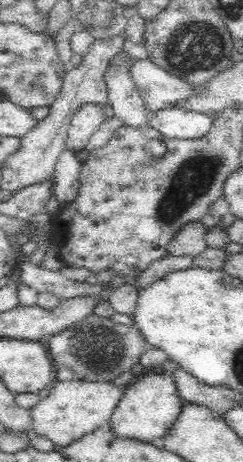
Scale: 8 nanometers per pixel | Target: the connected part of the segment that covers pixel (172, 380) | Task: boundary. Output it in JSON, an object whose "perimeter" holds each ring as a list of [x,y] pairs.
{"perimeter":[[[166,372],[142,373],[123,387],[122,395],[112,412],[112,430],[122,437],[133,437],[140,441],[152,442],[166,435],[174,421],[182,413],[186,403],[180,398],[176,378]]]}

